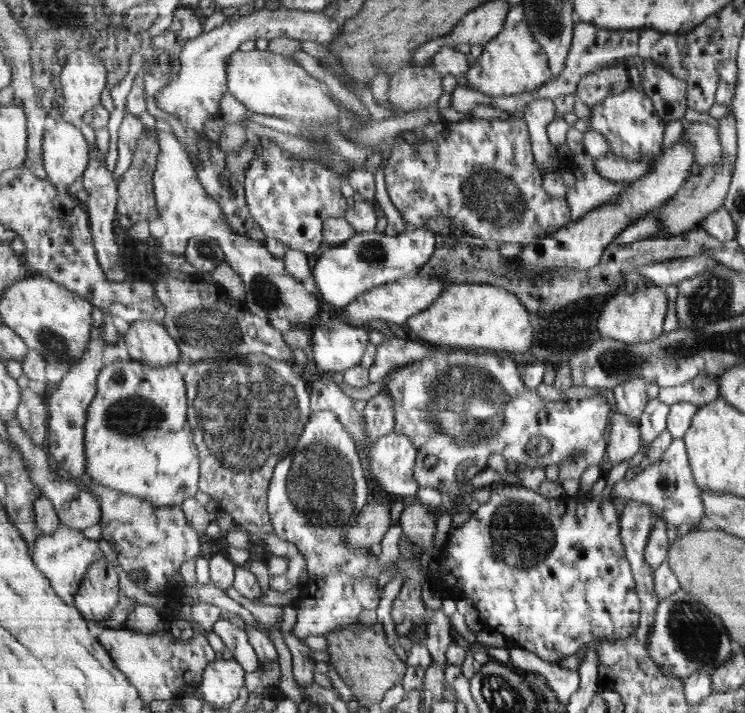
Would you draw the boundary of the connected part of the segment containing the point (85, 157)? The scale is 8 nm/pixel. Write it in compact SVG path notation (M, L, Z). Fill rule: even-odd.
M52 118L43 136L43 162L47 178L67 188L83 177L91 160L89 144L79 128Z

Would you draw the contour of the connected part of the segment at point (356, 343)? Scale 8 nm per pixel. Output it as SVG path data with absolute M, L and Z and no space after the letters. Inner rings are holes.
M339 319L323 322L321 326L314 330L312 346L310 349L311 356L316 366L322 369L324 373L343 372L349 368L355 368L361 364L363 354L367 350L369 343L369 332L365 326L351 326Z

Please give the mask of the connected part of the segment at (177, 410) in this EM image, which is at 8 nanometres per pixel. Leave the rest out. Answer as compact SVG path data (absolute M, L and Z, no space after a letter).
M115 360L98 376L98 394L89 406L85 452L87 472L97 483L147 499L159 507L182 505L200 490L200 449L189 422L188 388L176 364L161 368L135 360Z

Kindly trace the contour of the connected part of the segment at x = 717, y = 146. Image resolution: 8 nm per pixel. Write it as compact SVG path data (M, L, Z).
M692 122L689 128L682 132L685 139L695 145L695 162L703 168L715 168L723 162L725 149L719 139L719 131L705 122Z

